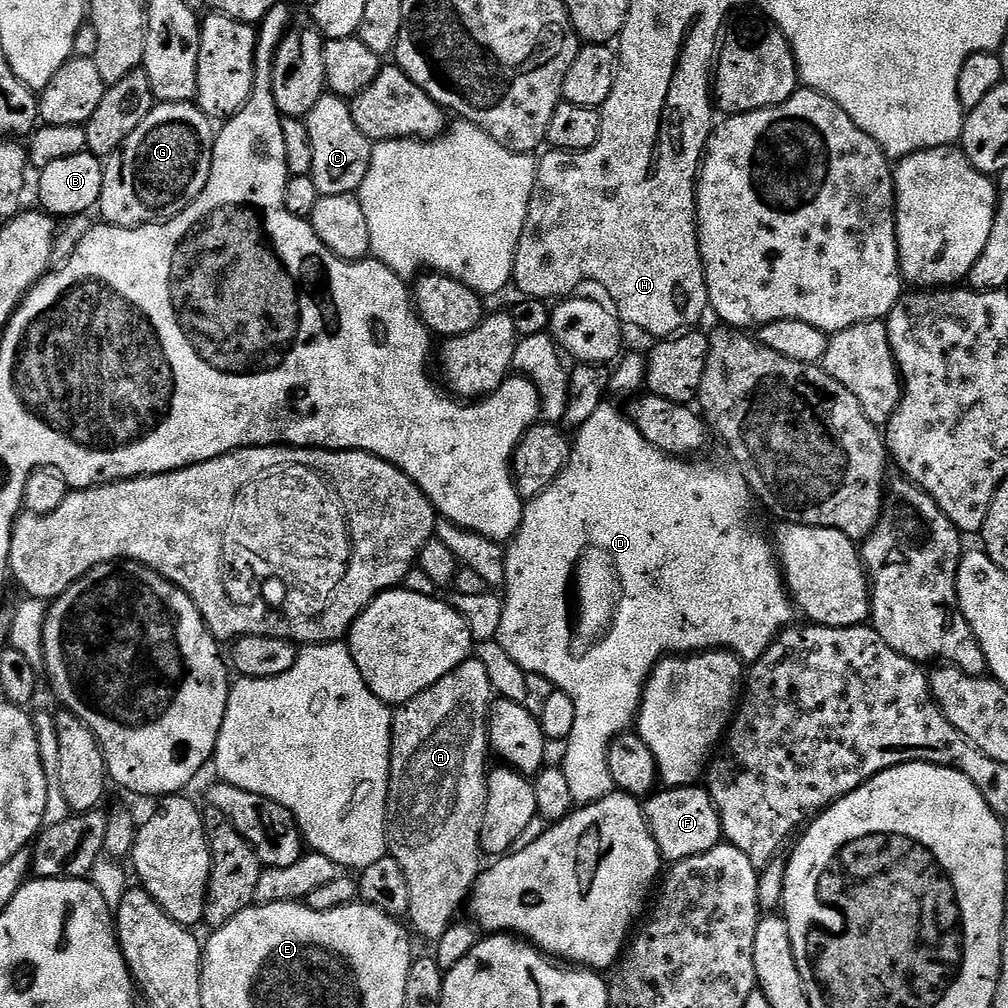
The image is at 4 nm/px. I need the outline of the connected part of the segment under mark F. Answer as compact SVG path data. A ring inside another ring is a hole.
M689 786L660 790L647 797L642 807L648 820L648 829L652 832L654 842L658 842L658 850L665 861L694 858L698 854L706 854L706 850L714 850L714 846L722 843L720 815L707 787Z

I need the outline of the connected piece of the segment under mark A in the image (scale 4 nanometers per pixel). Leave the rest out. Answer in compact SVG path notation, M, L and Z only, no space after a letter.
M470 658L459 664L446 678L434 682L422 694L410 698L405 704L399 705L392 713L392 757L390 758L390 782L388 783L388 805L386 806L385 834L388 835L388 852L402 866L402 874L406 874L406 886L410 886L410 906L406 917L411 931L416 932L422 939L435 942L446 934L446 930L457 919L456 911L465 907L466 901L471 897L472 888L476 884L476 878L482 871L480 856L480 835L482 834L482 818L486 810L486 794L488 793L488 773L490 763L490 745L488 742L488 714L492 711L494 693L490 684L489 675L477 658Z

